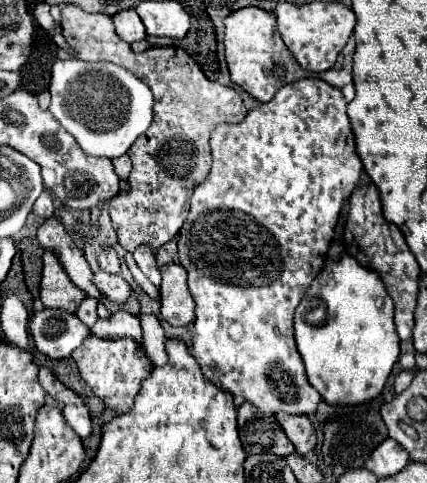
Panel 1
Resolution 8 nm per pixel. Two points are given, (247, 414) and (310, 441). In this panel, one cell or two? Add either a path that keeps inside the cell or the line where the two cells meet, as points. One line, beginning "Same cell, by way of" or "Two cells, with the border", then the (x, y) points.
Two cells, with the border (276, 415), (276, 418), (278, 419), (280, 426), (282, 426), (283, 431), (286, 433), (286, 436), (290, 439), (290, 442), (294, 444), (295, 451)

